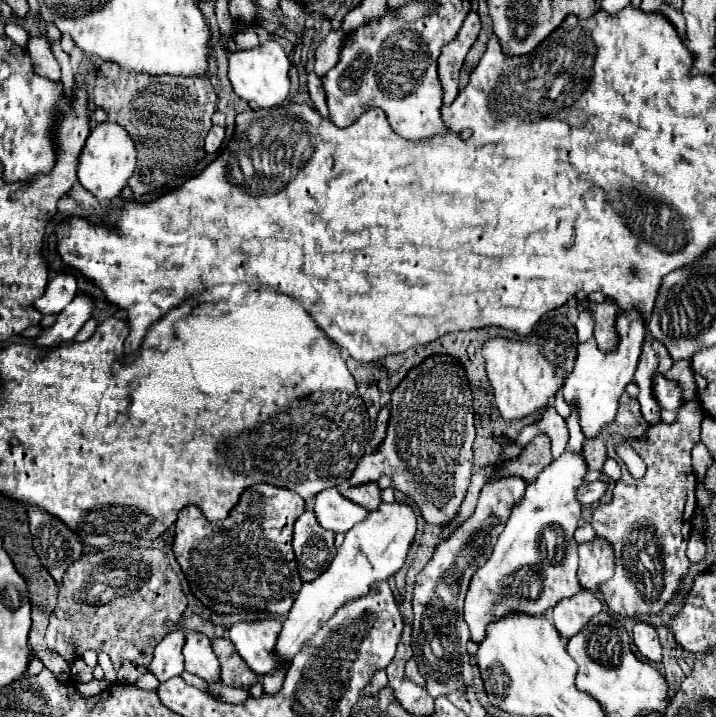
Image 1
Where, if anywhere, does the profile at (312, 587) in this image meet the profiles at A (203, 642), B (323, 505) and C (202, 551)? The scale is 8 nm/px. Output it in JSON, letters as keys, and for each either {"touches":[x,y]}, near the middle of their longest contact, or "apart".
{"A":"apart","B":{"touches":[358,523]},"C":{"touches":[294,598]}}

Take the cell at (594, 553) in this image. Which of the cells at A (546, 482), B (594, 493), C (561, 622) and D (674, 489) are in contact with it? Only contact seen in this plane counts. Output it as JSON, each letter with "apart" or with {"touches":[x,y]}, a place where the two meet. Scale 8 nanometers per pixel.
{"A":{"touches":[577,567]},"B":"apart","C":{"touches":[588,589]},"D":{"touches":[613,557]}}

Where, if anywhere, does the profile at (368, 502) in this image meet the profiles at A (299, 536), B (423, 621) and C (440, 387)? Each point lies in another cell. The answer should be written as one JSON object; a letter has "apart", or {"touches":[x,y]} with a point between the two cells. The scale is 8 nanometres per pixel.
{"A":"apart","B":"apart","C":{"touches":[365,482]}}

